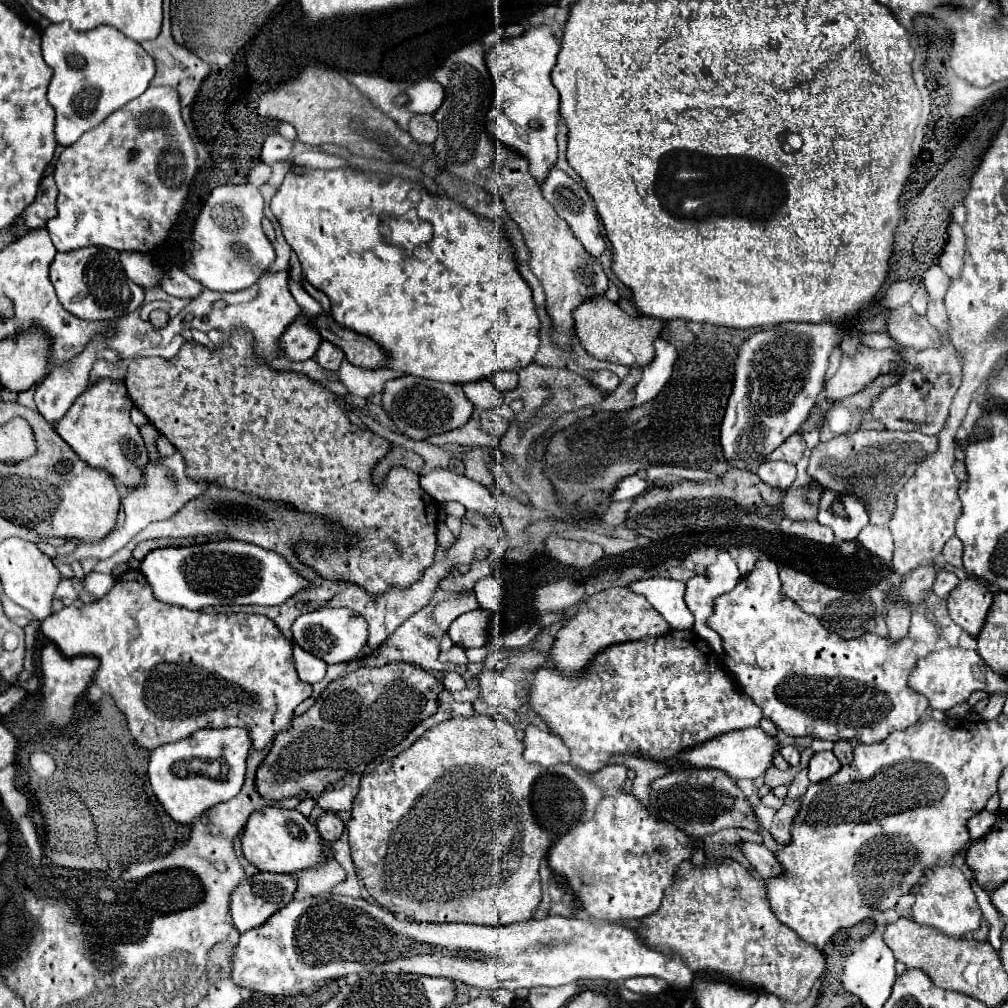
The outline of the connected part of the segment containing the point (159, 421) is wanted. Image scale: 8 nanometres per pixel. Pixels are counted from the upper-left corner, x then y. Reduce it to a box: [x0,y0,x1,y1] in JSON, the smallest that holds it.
[126,330,440,598]

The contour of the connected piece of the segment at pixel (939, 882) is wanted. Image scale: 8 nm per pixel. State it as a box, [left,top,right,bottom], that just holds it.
[912,864,982,938]

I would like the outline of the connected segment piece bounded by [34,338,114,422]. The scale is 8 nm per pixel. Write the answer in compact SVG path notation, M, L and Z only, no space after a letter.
M100 338L100 342L96 342L96 346L88 346L88 350L84 350L84 354L80 354L80 358L74 358L72 364L64 364L64 366L58 366L56 370L52 370L44 382L36 388L36 394L34 394L34 400L36 400L36 406L38 406L38 412L48 420L48 422L58 422L66 412L68 408L74 404L74 400L86 390L88 386L88 372L92 368L92 364L98 360L98 358L110 358L114 352L106 346L106 340Z

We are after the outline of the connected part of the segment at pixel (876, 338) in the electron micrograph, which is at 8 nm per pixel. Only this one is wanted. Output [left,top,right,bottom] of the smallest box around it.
[862,332,894,348]

